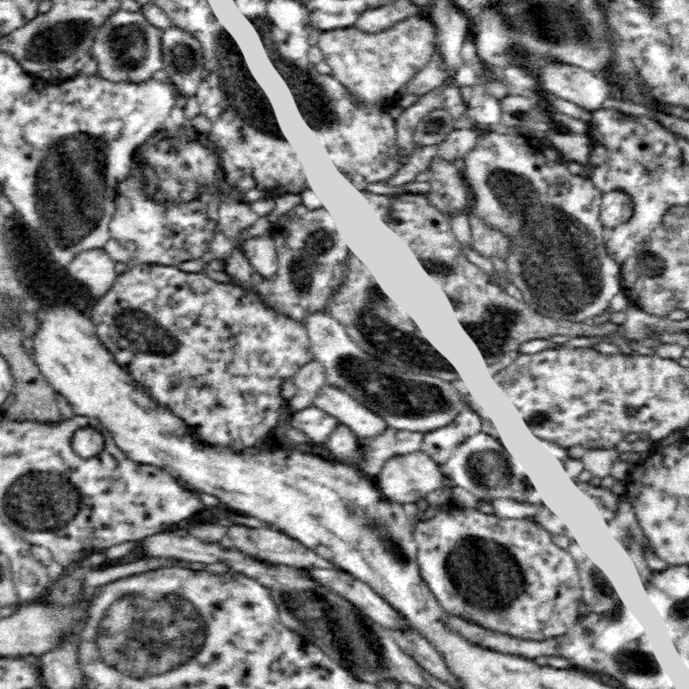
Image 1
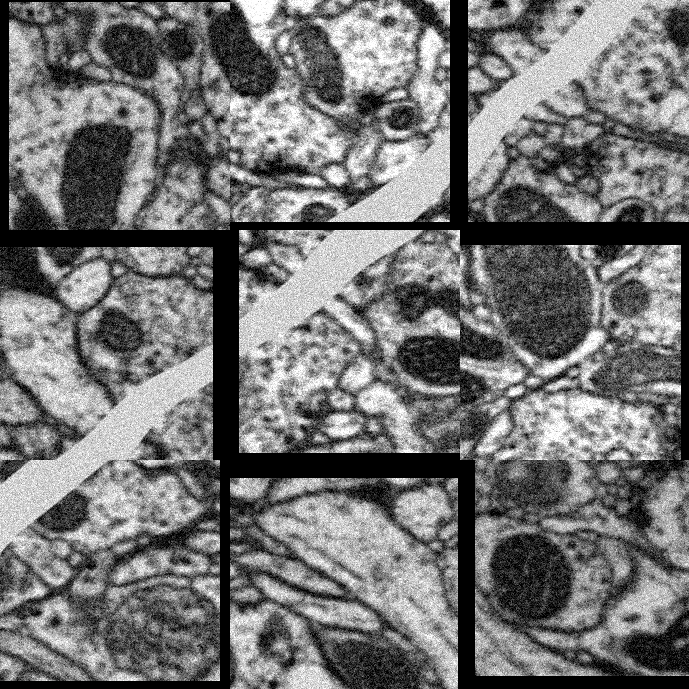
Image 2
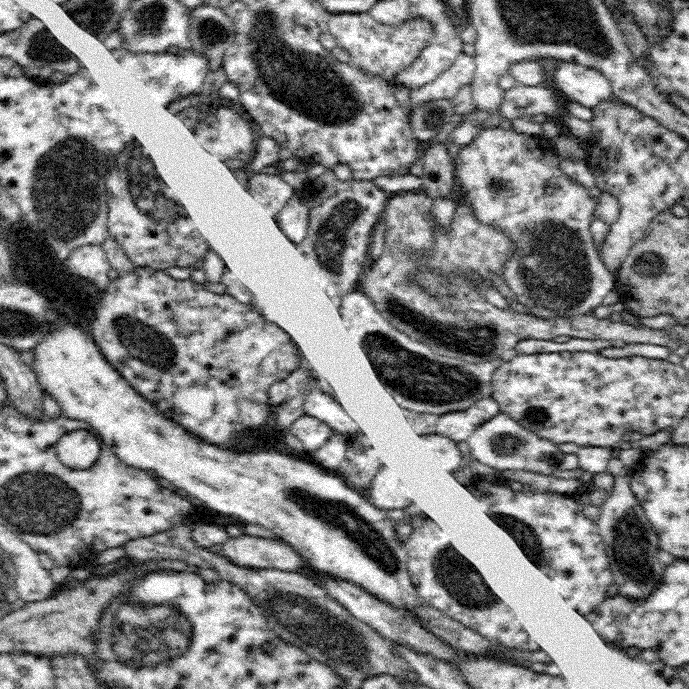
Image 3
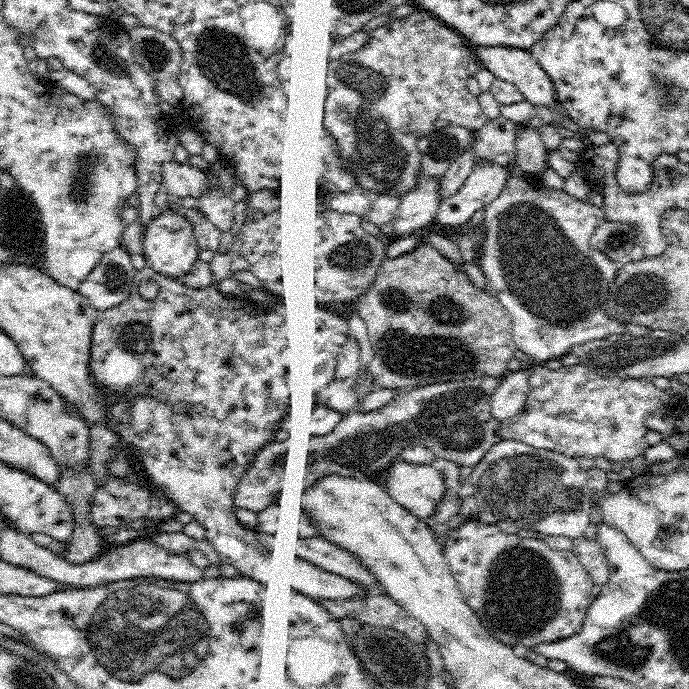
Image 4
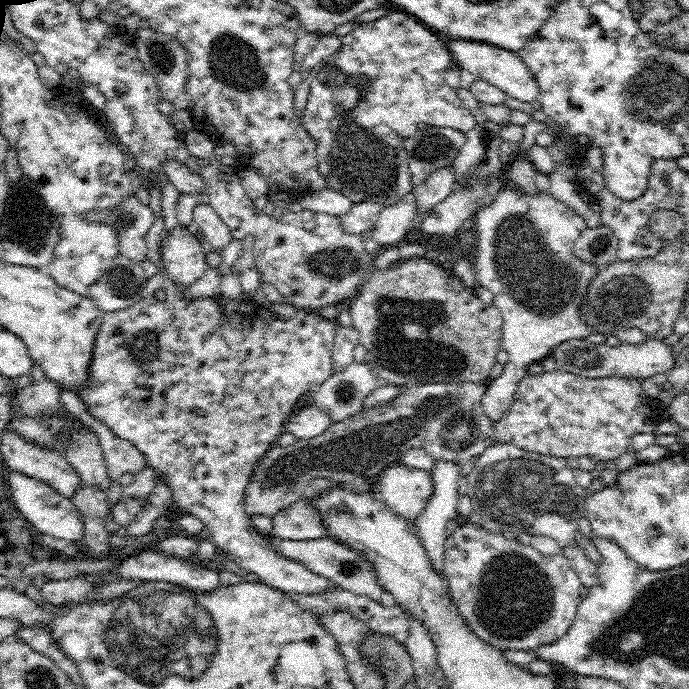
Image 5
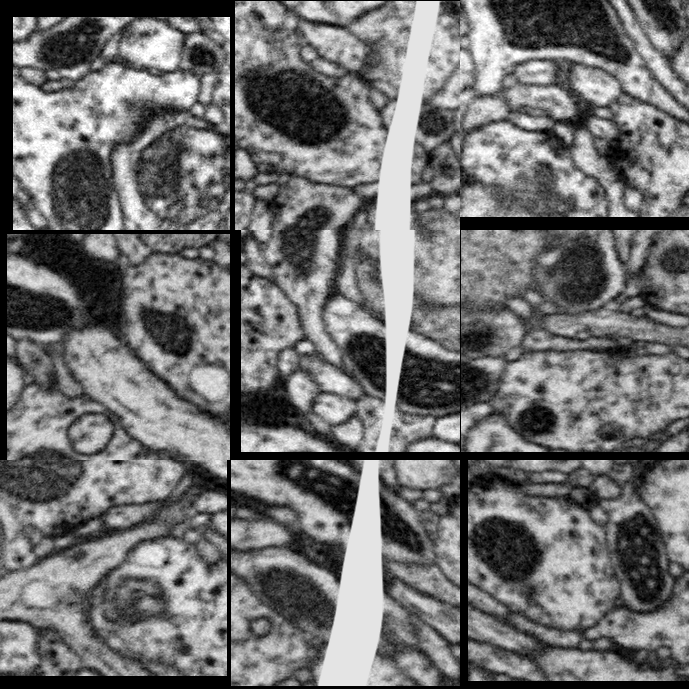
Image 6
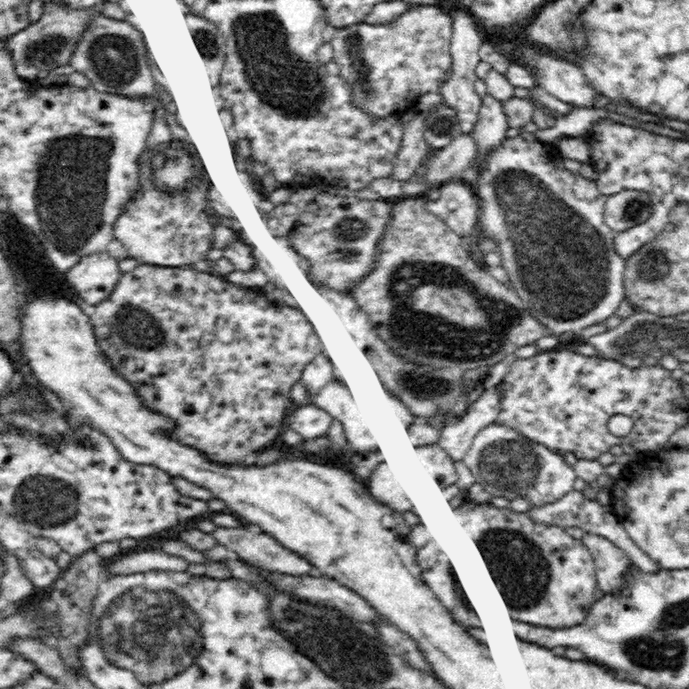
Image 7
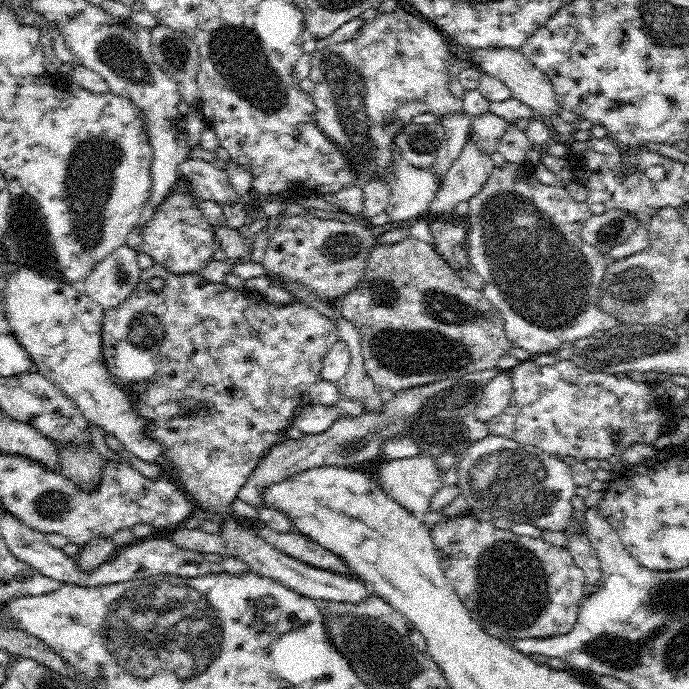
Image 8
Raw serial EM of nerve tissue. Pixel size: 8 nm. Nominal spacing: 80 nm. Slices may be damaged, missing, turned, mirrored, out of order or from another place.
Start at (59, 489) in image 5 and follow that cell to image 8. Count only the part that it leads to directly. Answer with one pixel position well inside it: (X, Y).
(8, 437)

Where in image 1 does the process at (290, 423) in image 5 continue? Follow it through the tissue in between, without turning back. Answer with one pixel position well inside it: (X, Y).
(318, 425)

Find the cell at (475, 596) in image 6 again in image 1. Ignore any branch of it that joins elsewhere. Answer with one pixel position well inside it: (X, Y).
(685, 625)

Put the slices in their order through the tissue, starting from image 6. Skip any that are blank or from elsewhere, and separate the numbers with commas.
6, 3, 1, 7, 2, 8, 4, 5

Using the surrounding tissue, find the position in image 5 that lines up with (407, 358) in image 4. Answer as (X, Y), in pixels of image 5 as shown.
(399, 357)

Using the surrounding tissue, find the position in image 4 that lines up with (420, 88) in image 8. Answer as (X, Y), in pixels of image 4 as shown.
(439, 90)

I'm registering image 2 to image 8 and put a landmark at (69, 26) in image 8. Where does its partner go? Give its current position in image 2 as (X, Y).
(73, 23)

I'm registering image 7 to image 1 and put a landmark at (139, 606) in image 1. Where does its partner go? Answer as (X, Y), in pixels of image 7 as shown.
(141, 604)

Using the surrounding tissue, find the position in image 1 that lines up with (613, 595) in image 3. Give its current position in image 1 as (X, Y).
(587, 617)

